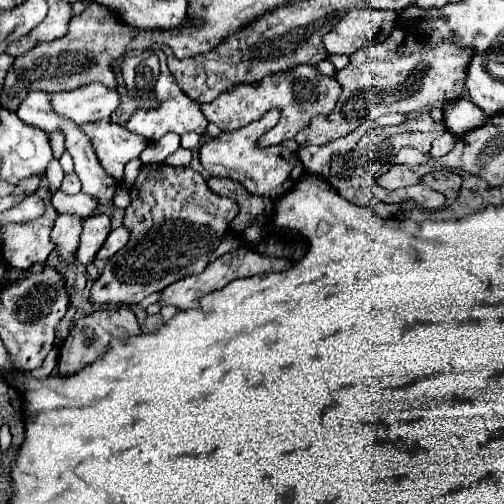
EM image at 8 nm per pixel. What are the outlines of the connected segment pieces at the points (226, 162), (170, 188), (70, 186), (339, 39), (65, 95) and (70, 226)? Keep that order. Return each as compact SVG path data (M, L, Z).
M279 110L265 112L263 118L243 126L235 132L221 132L219 136L213 136L209 142L203 142L199 148L199 162L211 176L231 178L235 182L241 182L251 194L279 198L285 192L289 192L303 176L303 164L299 162L297 154L291 152L285 146L271 146L267 150L259 150L257 138L253 138L253 130L267 130L273 128L279 122Z
M169 164L141 166L135 184L129 190L131 204L125 208L123 226L131 232L129 242L115 256L109 258L101 276L91 288L91 300L95 304L135 304L153 292L161 292L179 278L199 274L205 270L209 256L219 246L229 222L237 216L237 202L223 198L209 190L205 178L193 168L175 168Z
M67 172L65 174L63 184L61 184L61 190L65 194L77 194L77 192L81 192L81 182L79 182L79 178L77 178L75 172Z
M367 8L367 10L349 10L339 22L337 26L325 36L325 48L329 54L353 54L361 48L365 48L367 44L379 44L383 42L391 30L387 30L387 26L395 26L395 16L389 10L375 10L375 8Z
M89 82L77 90L53 94L51 104L57 114L67 116L81 126L83 122L109 118L121 104L121 96L117 90L109 90L101 82Z
M59 214L51 232L51 238L65 260L71 260L77 252L81 234L81 218L75 214Z

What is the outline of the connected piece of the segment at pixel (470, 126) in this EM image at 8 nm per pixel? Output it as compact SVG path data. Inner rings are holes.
M459 98L455 102L447 102L443 106L447 130L455 136L463 136L469 130L475 130L487 122L487 116L479 106L475 106L469 98Z

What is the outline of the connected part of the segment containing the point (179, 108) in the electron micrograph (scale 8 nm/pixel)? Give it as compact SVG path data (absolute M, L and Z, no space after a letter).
M153 48L153 54L159 58L159 78L157 78L157 84L155 84L155 96L159 96L159 102L161 106L157 110L137 110L131 120L127 122L127 130L131 130L133 134L139 134L139 136L145 136L149 142L155 142L159 140L161 136L165 136L167 132L175 132L175 134L185 134L185 132L195 132L195 134L205 134L205 128L207 128L207 118L203 116L199 104L191 98L187 98L179 86L175 84L169 68L167 68L167 62L165 62L165 54L157 48Z

